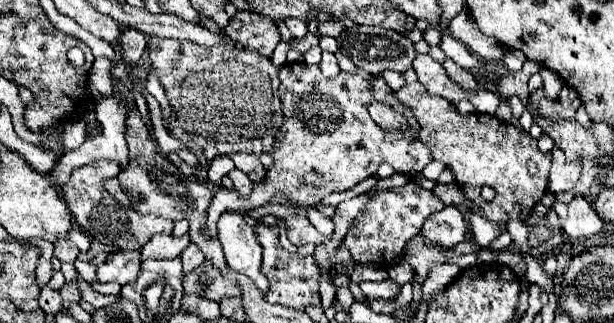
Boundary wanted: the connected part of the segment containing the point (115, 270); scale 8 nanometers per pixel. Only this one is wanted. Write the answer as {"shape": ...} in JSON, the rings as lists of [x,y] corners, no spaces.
{"shape":[[[140,250],[116,252],[96,270],[100,282],[118,282],[120,286],[134,284],[138,272],[140,272]]]}

